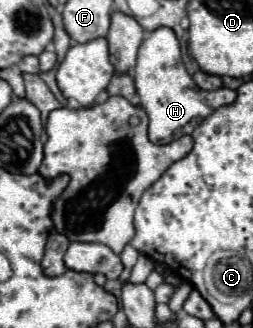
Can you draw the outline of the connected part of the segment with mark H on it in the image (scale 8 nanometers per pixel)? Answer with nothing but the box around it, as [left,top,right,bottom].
[132,27,236,143]

